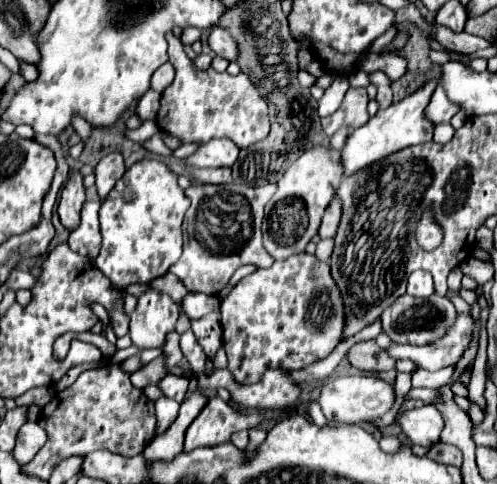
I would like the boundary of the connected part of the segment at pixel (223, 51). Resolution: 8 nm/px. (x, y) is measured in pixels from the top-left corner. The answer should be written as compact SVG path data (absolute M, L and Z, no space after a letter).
M213 26L209 32L211 32L209 34L209 42L207 42L209 48L215 54L219 54L221 58L225 58L229 62L237 62L237 58L239 58L239 46L231 38L231 34L227 30L223 30L221 26Z

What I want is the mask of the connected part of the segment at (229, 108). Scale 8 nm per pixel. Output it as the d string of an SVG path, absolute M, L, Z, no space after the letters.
M169 32L169 62L175 68L175 80L161 94L161 108L157 112L157 124L163 132L179 138L183 144L205 144L213 138L229 138L239 148L261 142L269 134L267 100L259 94L253 82L241 72L231 76L227 72L197 70L185 56L183 44Z

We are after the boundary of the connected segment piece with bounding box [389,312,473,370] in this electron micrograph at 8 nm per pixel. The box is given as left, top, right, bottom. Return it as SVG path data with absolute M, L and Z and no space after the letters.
M457 312L457 320L455 324L451 324L451 328L447 328L447 336L435 340L435 344L425 346L391 344L389 354L393 358L411 358L425 370L441 370L461 360L471 338L473 338L473 318Z

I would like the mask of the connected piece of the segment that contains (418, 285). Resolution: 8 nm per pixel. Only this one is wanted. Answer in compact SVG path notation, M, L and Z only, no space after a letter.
M417 270L409 276L409 286L407 286L407 294L415 296L415 298L425 298L431 296L435 292L433 288L433 280L431 274L425 270Z

